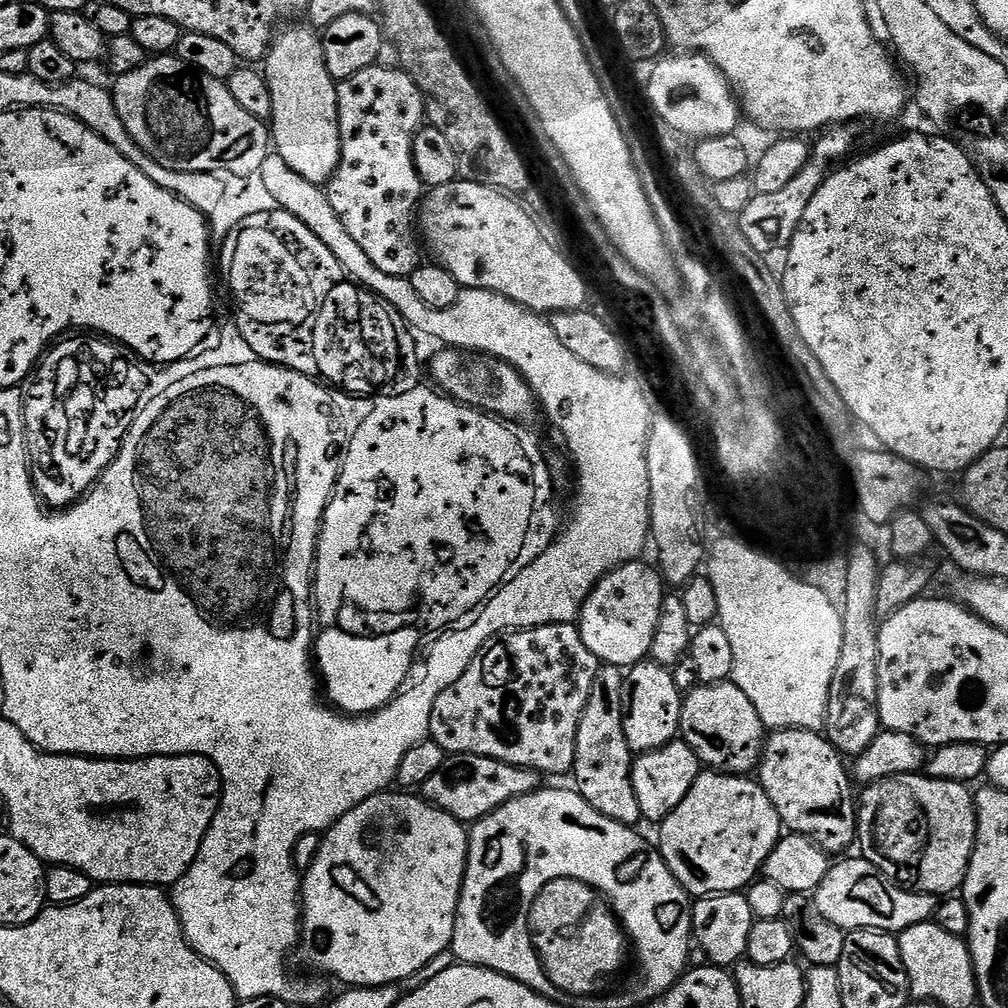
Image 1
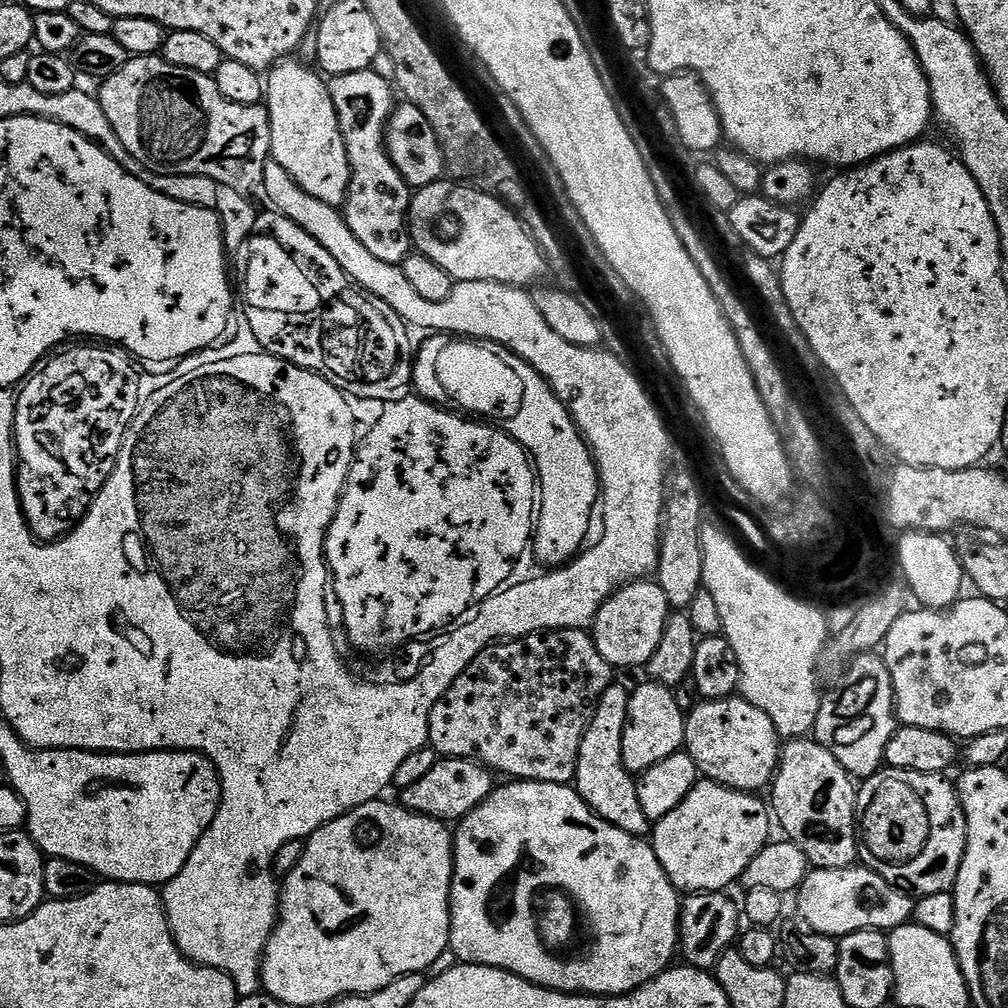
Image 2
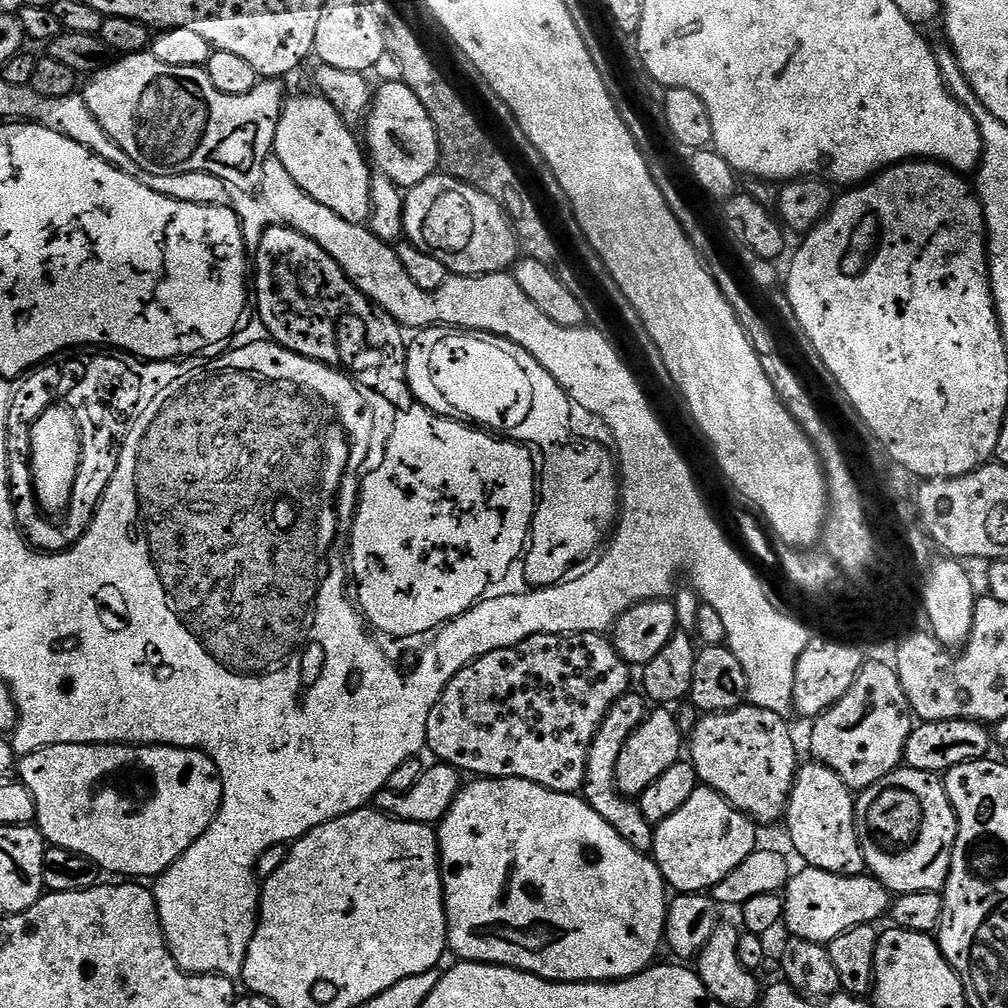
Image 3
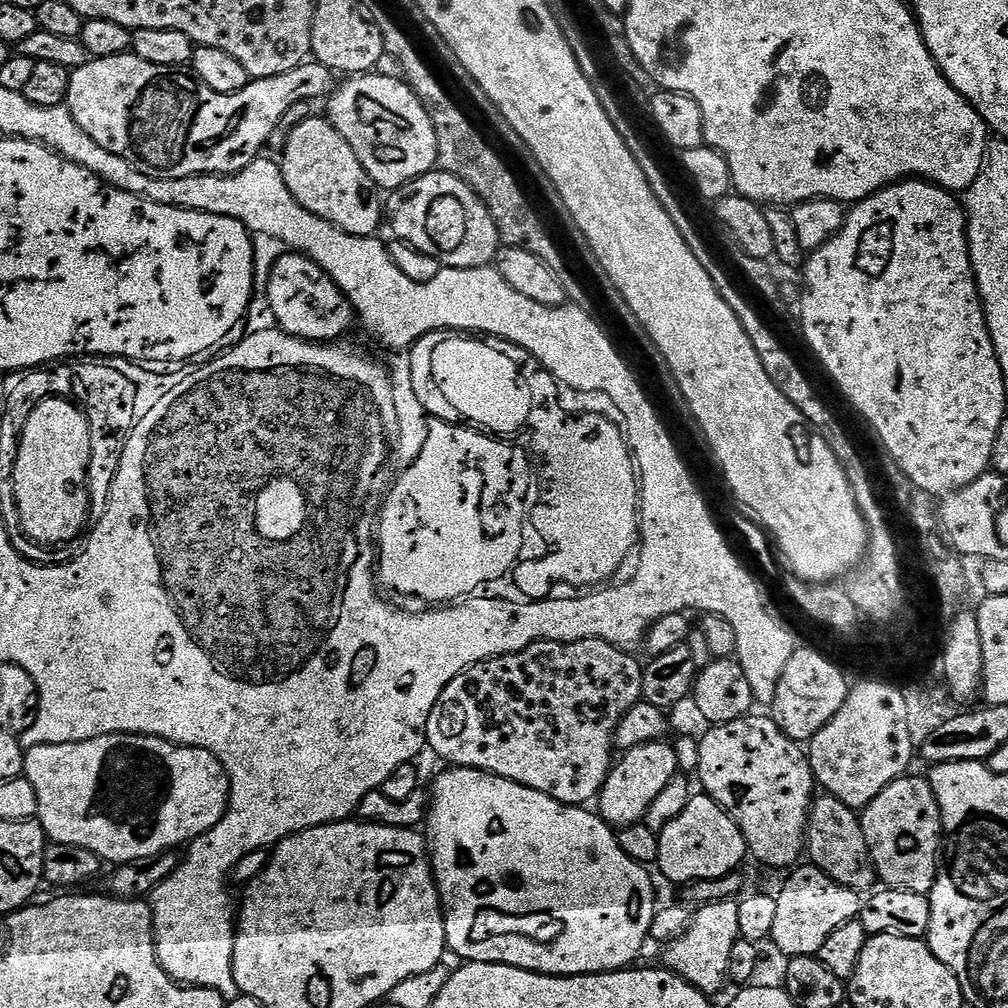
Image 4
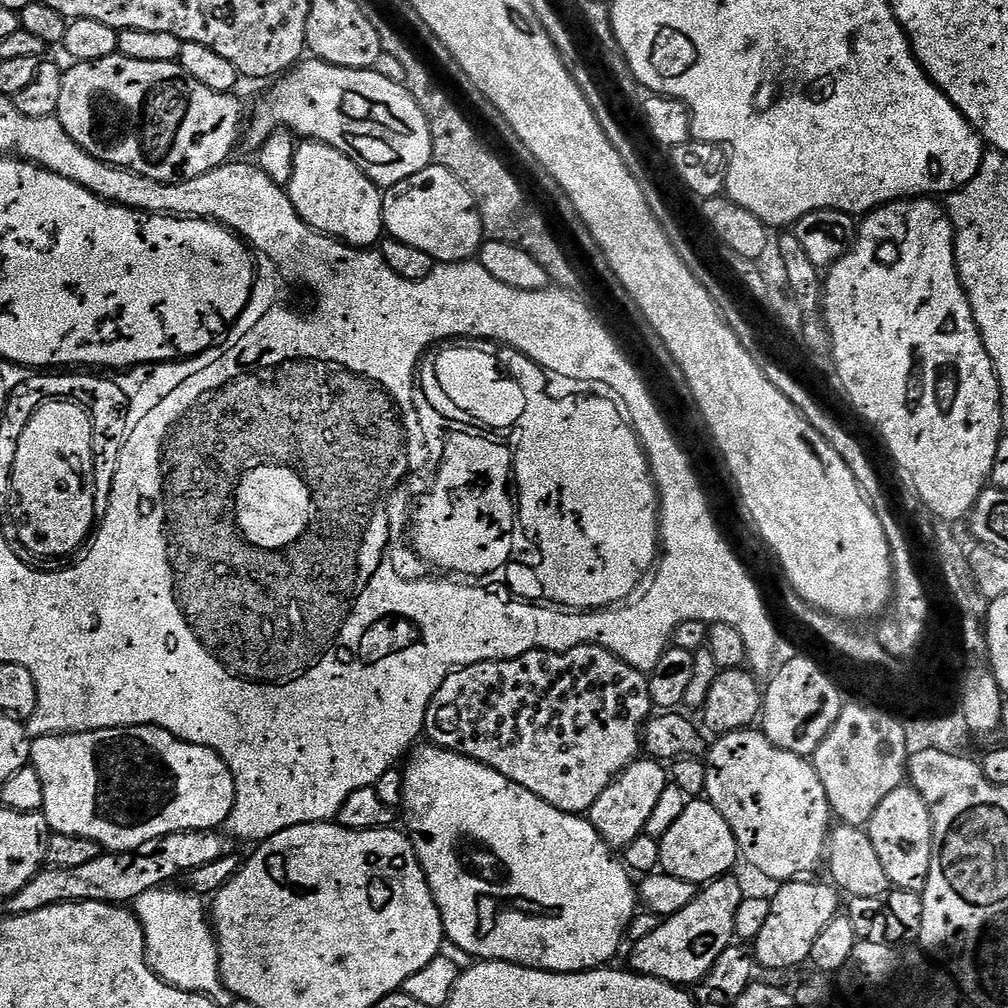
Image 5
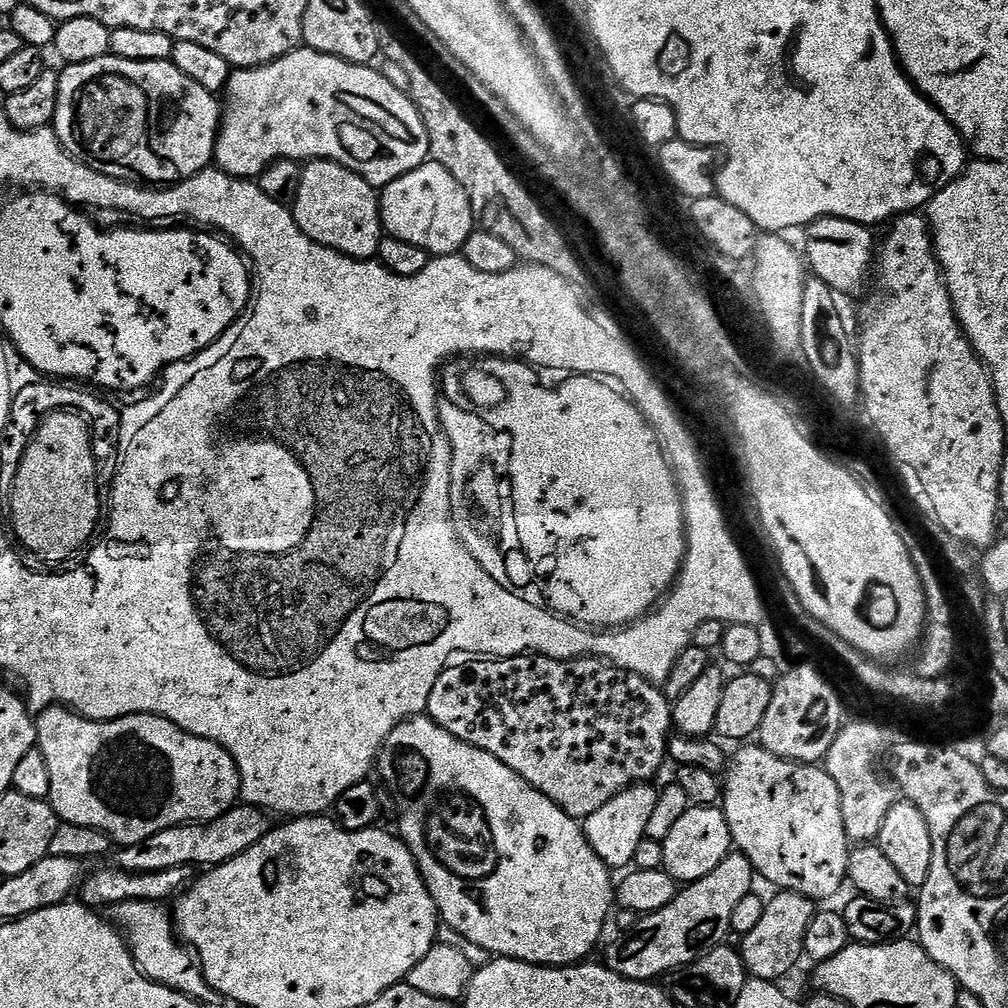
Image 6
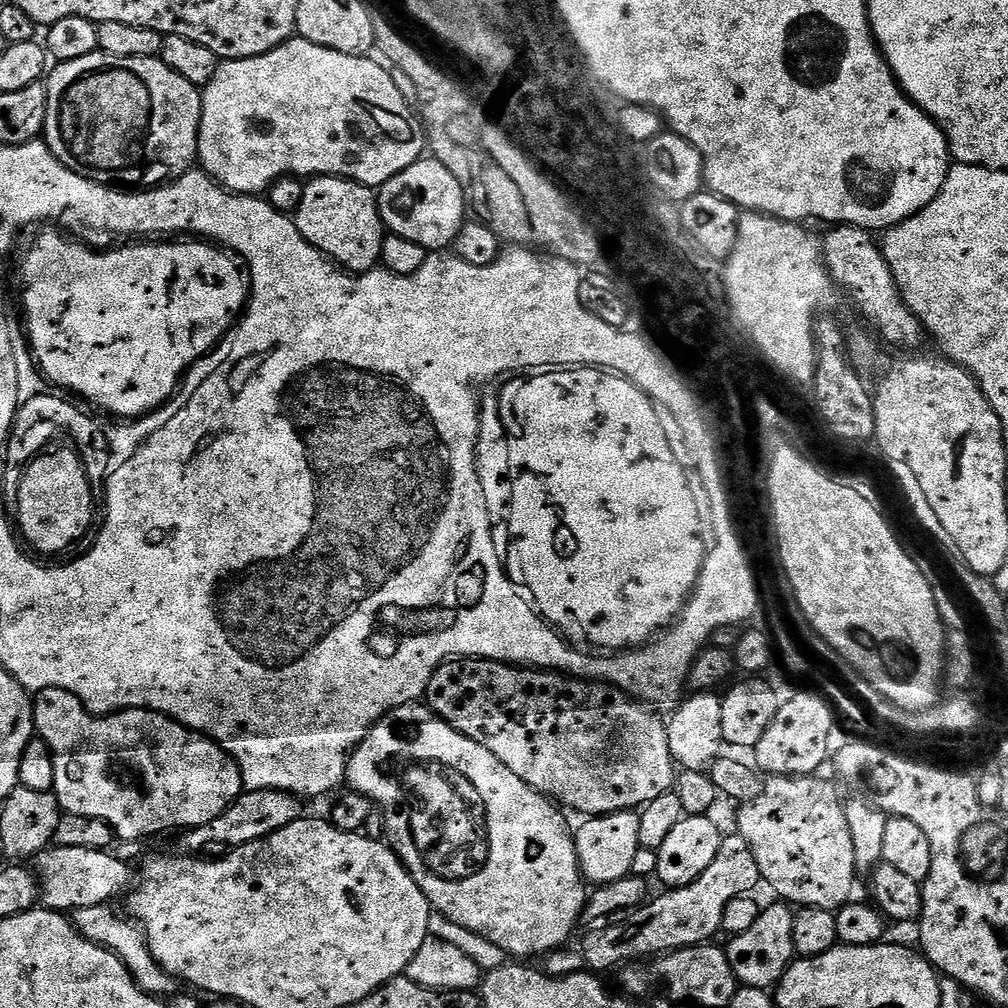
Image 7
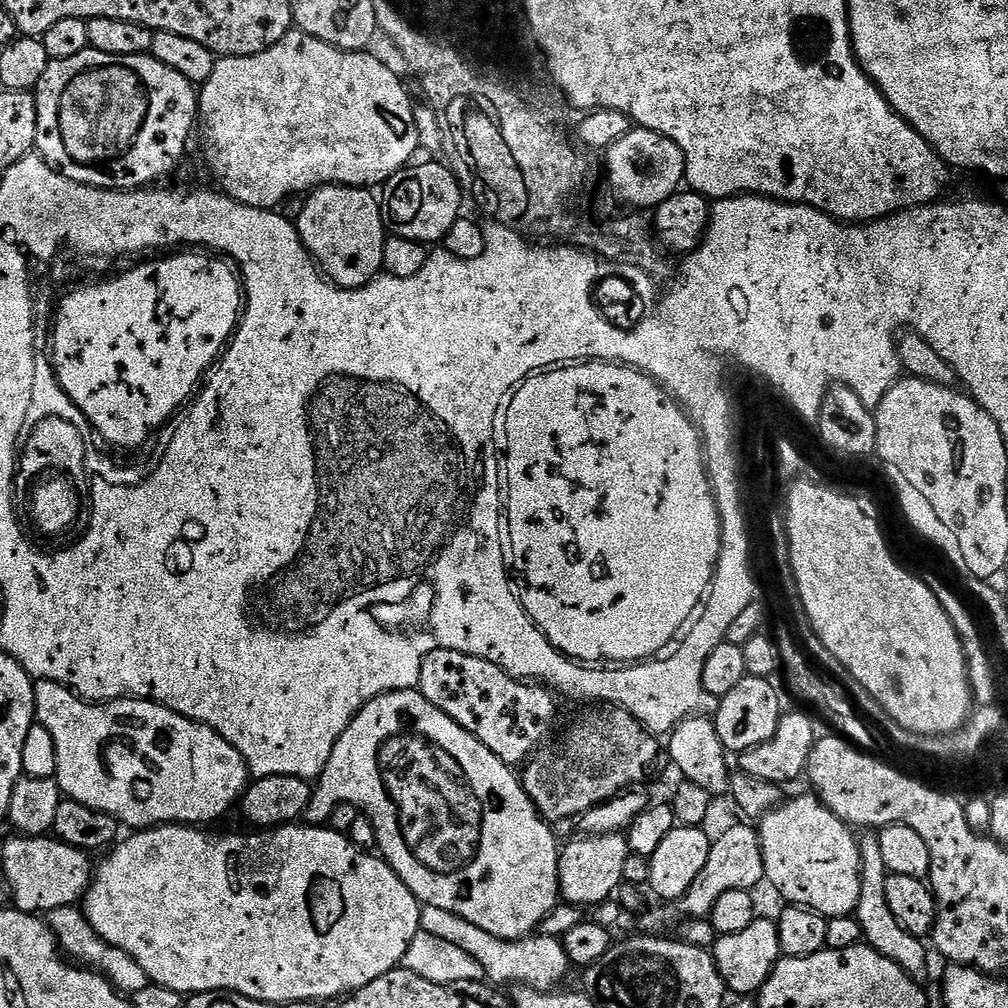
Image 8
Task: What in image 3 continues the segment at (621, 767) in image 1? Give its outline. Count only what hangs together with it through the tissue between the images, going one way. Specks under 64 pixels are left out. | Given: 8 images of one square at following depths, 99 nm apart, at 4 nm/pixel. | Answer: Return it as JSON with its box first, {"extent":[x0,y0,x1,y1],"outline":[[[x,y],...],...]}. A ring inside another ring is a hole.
{"extent":[582,690,656,854],"outline":[[[629,690],[622,698],[618,698],[618,702],[614,702],[598,734],[594,734],[592,739],[582,789],[588,805],[602,818],[606,818],[606,822],[610,822],[610,826],[614,826],[614,830],[618,830],[618,834],[622,834],[622,838],[626,838],[626,842],[634,846],[634,850],[645,854],[651,853],[656,829],[646,818],[646,814],[642,814],[639,803],[620,793],[616,785],[616,771],[618,770],[618,754],[622,754],[622,746],[626,746],[630,734],[634,734],[634,730],[647,718],[649,711],[649,701],[636,690]]]}

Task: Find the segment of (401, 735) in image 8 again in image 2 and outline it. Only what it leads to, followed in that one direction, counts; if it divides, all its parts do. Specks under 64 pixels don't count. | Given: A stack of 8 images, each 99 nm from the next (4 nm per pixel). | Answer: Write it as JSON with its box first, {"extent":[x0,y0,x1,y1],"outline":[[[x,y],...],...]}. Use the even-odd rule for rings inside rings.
{"extent":[451,780,682,996],"outline":[[[516,780],[504,783],[508,784],[502,785],[501,788],[499,785],[488,795],[488,799],[483,800],[472,813],[459,821],[454,832],[451,955],[456,955],[455,959],[462,964],[484,964],[488,968],[500,968],[503,972],[513,972],[523,980],[539,984],[542,988],[550,988],[553,992],[586,996],[627,996],[636,988],[641,988],[646,982],[653,980],[657,972],[665,971],[673,963],[672,955],[677,955],[678,952],[682,896],[662,870],[651,843],[639,836],[626,834],[626,830],[618,830],[618,826],[610,826],[610,822],[606,822],[589,808],[588,803],[576,793],[575,787],[537,780]],[[552,888],[561,888],[576,899],[576,904],[584,911],[584,916],[588,919],[588,928],[592,931],[592,941],[585,946],[584,952],[570,957],[569,960],[555,956],[544,945],[545,940],[552,948],[564,948],[576,936],[576,908],[566,893],[555,892]]]}

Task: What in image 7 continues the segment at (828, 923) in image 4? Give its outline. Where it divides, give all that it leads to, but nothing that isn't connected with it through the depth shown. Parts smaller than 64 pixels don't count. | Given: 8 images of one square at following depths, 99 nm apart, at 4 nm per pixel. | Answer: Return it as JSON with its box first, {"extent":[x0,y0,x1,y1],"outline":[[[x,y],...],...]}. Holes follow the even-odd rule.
{"extent":[726,902,796,989],"outline":[[[775,902],[761,911],[758,922],[750,926],[750,930],[742,930],[742,934],[731,937],[726,944],[728,961],[736,975],[737,985],[746,988],[775,989],[792,965],[796,956],[794,946],[794,912],[787,903]]]}

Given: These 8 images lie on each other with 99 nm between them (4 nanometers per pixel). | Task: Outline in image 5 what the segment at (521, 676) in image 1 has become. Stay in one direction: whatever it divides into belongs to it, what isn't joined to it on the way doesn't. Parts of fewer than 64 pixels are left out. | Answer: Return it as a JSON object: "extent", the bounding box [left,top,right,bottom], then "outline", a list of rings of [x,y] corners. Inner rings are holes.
{"extent":[424,644,654,814],"outline":[[[593,644],[574,646],[574,650],[565,652],[543,652],[540,648],[536,648],[533,652],[516,654],[507,660],[487,660],[481,664],[467,664],[464,668],[451,672],[442,682],[438,694],[434,694],[426,710],[424,732],[428,736],[427,739],[437,748],[449,748],[452,752],[460,752],[463,756],[469,756],[471,760],[477,760],[479,764],[498,770],[503,776],[510,778],[510,782],[530,790],[530,794],[542,798],[550,806],[563,812],[584,814],[594,806],[594,802],[598,802],[598,794],[602,794],[606,786],[613,784],[625,768],[636,763],[641,755],[644,726],[653,712],[654,705],[648,689],[648,676],[634,670],[634,666],[622,662],[614,654],[610,654],[610,650]]]}

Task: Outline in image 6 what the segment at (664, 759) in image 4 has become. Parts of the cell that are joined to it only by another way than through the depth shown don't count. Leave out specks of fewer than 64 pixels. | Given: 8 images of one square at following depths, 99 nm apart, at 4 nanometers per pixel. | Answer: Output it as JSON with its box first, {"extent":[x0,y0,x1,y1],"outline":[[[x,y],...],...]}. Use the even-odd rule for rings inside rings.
{"extent":[583,782,660,870],"outline":[[[648,782],[633,784],[622,794],[610,798],[602,810],[594,810],[594,814],[583,817],[584,836],[609,870],[627,869],[632,864],[634,850],[638,850],[638,842],[646,839],[646,826],[650,826],[650,817],[654,815],[654,806],[658,806],[660,797],[659,791],[652,786]]]}

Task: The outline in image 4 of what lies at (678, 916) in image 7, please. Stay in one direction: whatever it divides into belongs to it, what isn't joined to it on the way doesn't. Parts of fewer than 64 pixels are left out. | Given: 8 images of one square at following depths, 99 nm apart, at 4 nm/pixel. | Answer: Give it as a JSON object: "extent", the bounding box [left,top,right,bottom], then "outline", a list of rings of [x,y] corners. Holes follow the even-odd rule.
{"extent":[667,899,739,998],"outline":[[[735,899],[701,904],[691,913],[688,929],[678,940],[671,941],[667,945],[669,960],[667,963],[677,976],[681,976],[686,982],[693,984],[699,992],[712,998],[715,997],[715,992],[723,990],[724,983],[729,983],[730,952],[734,950],[739,939],[738,903]]]}

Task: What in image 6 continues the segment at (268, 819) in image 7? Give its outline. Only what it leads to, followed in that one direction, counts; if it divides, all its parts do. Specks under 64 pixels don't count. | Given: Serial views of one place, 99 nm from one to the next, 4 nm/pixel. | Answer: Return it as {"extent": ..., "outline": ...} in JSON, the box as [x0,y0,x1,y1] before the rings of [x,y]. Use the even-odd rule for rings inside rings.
{"extent":[114,803,272,872],"outline":[[[241,803],[226,814],[208,821],[206,824],[179,824],[162,830],[141,844],[129,844],[119,849],[114,860],[115,867],[124,872],[153,872],[170,870],[170,866],[215,866],[225,864],[238,854],[250,850],[266,833],[272,831],[269,813],[263,808],[254,808],[251,804]]]}

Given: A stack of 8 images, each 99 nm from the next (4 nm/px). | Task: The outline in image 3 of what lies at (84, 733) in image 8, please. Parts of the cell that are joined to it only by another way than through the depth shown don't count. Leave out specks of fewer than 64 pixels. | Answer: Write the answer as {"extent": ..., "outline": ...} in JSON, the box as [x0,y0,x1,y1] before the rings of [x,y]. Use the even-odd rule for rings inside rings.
{"extent":[18,744,224,878],"outline":[[[55,744],[49,748],[38,750],[29,756],[21,756],[18,760],[18,776],[23,785],[28,788],[29,794],[33,796],[36,804],[35,823],[43,834],[45,841],[53,848],[65,848],[79,856],[85,856],[87,860],[93,860],[96,865],[105,873],[117,872],[120,878],[144,878],[149,876],[155,878],[160,876],[202,834],[206,834],[208,827],[214,822],[214,818],[219,814],[220,808],[224,805],[224,787],[222,778],[218,774],[218,766],[204,752],[198,752],[195,748],[166,748],[162,744],[151,746],[137,746],[134,744]]]}

